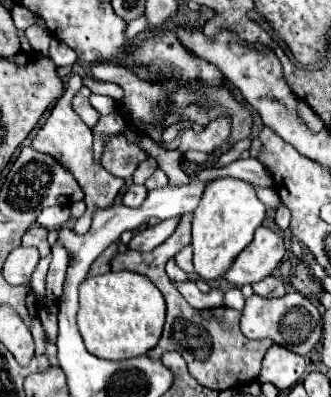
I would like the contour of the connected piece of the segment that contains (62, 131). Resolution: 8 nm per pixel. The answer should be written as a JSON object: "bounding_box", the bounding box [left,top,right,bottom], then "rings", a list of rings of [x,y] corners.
{"bounding_box":[32,75,124,235],"rings":[[[70,75],[68,83],[66,83],[66,91],[64,95],[56,101],[56,105],[52,107],[52,113],[48,117],[48,121],[44,123],[44,127],[36,133],[32,147],[40,153],[50,153],[54,155],[66,169],[72,171],[72,175],[76,177],[76,181],[80,183],[82,191],[84,191],[84,201],[88,205],[86,213],[82,217],[76,219],[74,223],[74,233],[84,235],[90,229],[90,221],[92,221],[92,213],[96,207],[108,207],[114,203],[116,195],[120,193],[120,189],[124,187],[124,179],[110,175],[104,167],[100,167],[98,163],[94,163],[94,155],[92,155],[92,129],[82,123],[82,119],[78,117],[78,113],[72,109],[70,101],[76,95],[76,91],[82,87],[82,77],[80,75]]]}

